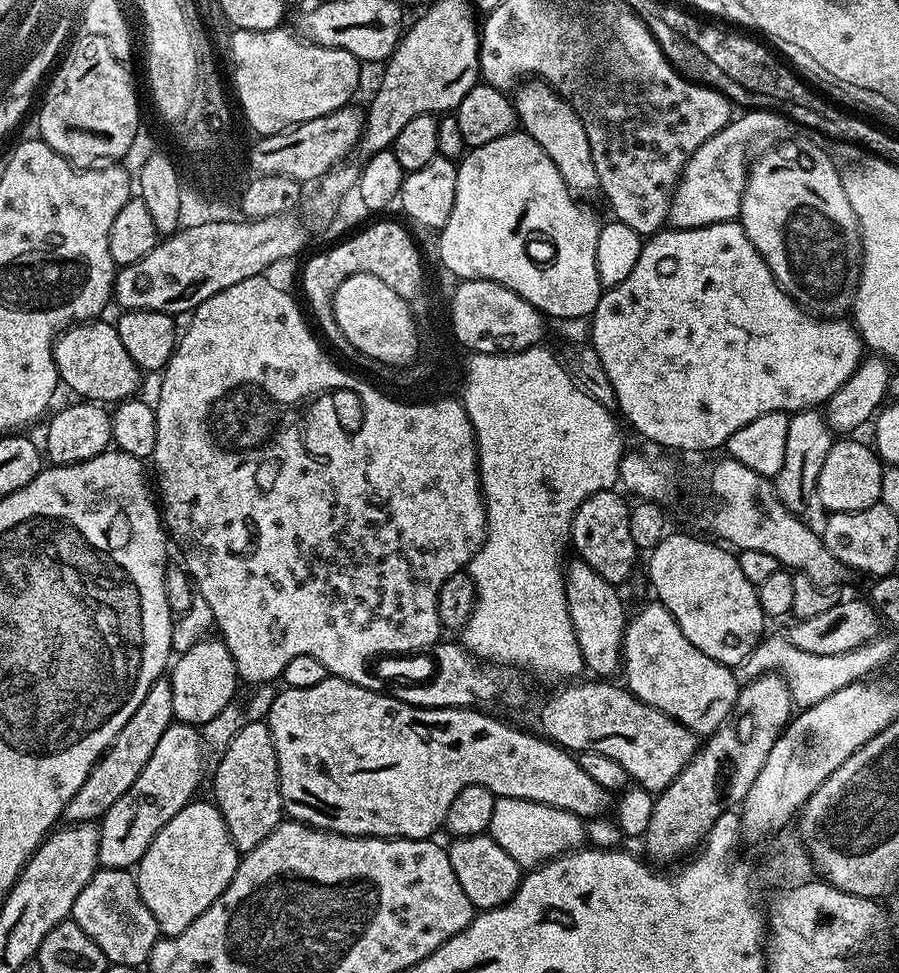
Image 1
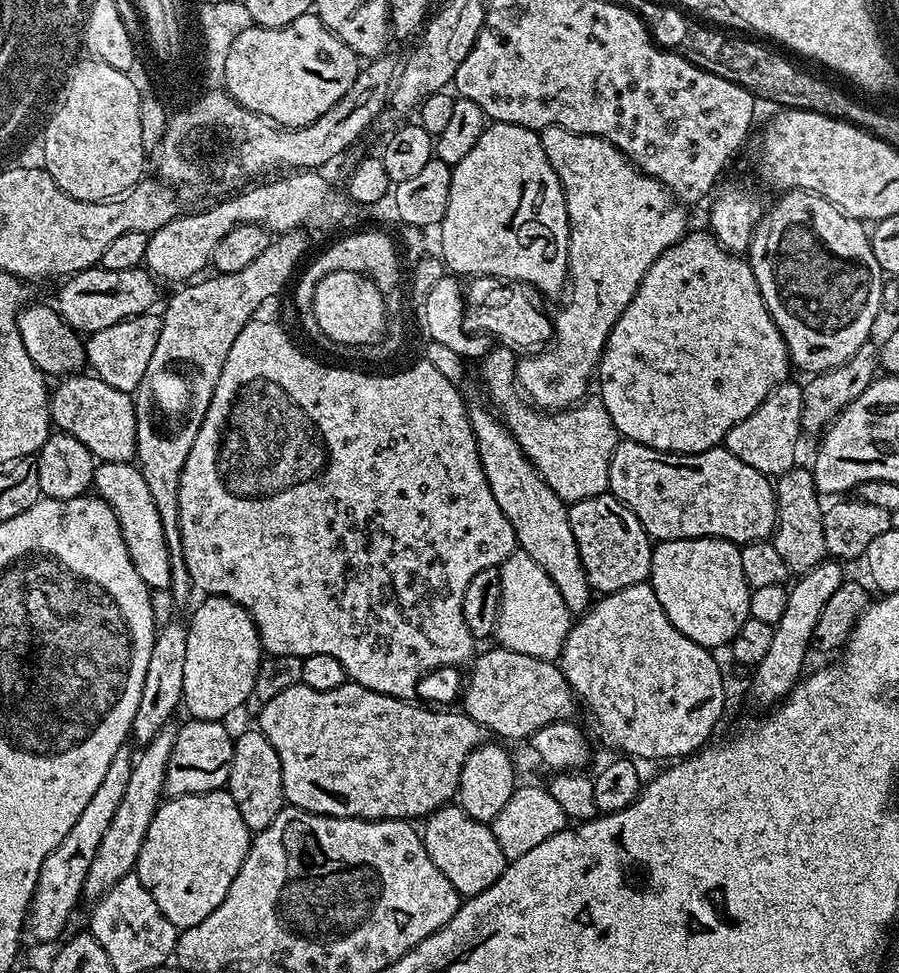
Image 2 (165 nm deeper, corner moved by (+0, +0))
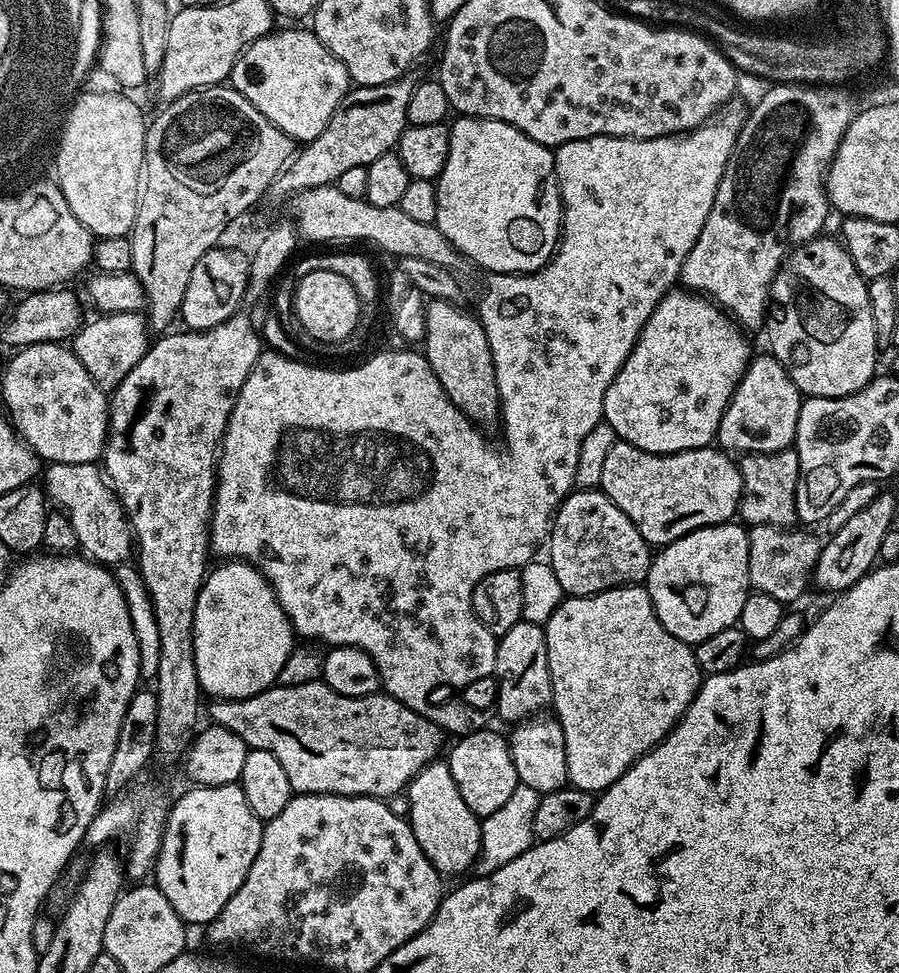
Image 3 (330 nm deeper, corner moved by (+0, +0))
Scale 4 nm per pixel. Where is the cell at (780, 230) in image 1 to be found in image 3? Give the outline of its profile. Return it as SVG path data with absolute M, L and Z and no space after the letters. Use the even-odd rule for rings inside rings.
M821 234L814 240L808 240L805 244L801 244L789 255L784 261L784 267L780 273L774 278L772 283L772 291L770 293L770 303L766 313L766 333L768 332L768 344L770 354L781 364L786 370L786 374L790 374L790 378L794 382L794 386L798 386L798 390L805 397L817 396L818 398L838 398L839 396L849 396L858 390L862 390L877 375L876 369L876 351L878 345L876 343L876 323L874 322L874 314L870 310L870 294L868 293L868 281L862 274L858 274L858 266L854 266L854 262L850 258L850 254L844 248L843 243L835 235Z

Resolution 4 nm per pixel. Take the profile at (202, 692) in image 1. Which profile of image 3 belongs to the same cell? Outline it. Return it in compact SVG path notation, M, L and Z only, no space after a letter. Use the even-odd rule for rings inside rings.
M229 559L205 575L194 610L194 666L198 670L200 691L216 700L245 700L276 684L278 674L290 658L294 647L292 623L278 602L276 592L267 578L254 565L243 560Z

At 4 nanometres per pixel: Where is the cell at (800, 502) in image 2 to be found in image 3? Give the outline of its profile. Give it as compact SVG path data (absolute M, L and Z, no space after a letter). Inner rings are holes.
M795 447L786 450L778 450L770 454L754 454L749 452L741 455L738 460L740 466L740 477L742 478L742 494L740 495L739 519L745 525L769 524L779 528L791 528L796 520L796 492L801 491L800 487L800 463Z

